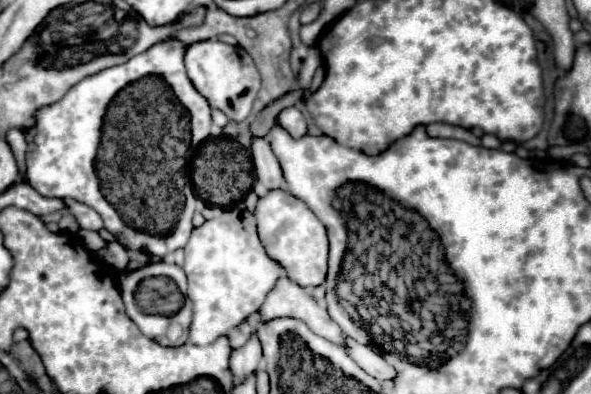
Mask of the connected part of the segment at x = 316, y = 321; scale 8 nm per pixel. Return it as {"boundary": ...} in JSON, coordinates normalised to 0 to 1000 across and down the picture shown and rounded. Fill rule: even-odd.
{"boundary":[[[477,701],[460,741],[453,741],[437,792],[443,817],[453,817],[460,807],[504,807],[518,817],[531,848],[565,873],[582,873],[582,848],[572,822],[555,802],[555,792],[535,777],[531,756],[525,756],[525,746],[511,726],[484,701]]]}

